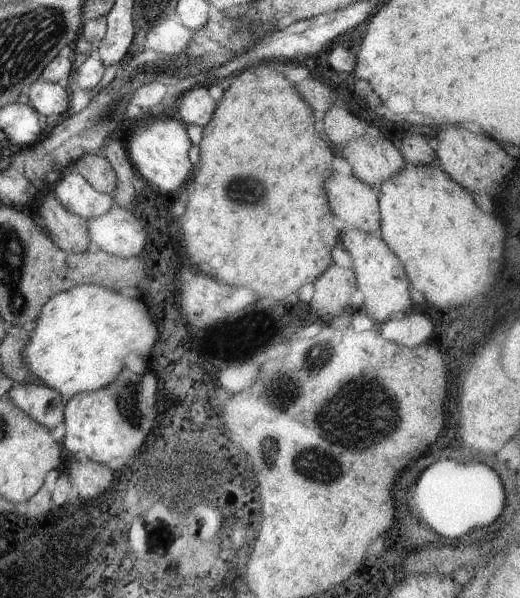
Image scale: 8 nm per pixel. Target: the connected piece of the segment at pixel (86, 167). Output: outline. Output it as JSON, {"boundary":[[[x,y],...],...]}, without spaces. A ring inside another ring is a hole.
{"boundary":[[[87,153],[78,159],[74,158],[71,170],[81,174],[99,193],[111,194],[115,189],[115,172],[101,153]]]}

